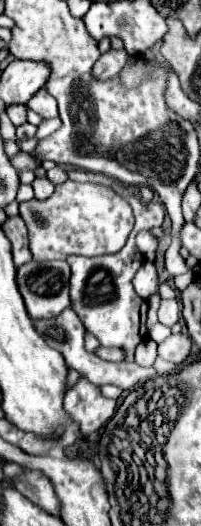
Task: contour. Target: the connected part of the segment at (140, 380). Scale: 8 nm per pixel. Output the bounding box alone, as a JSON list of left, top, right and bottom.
[36,309,158,391]

